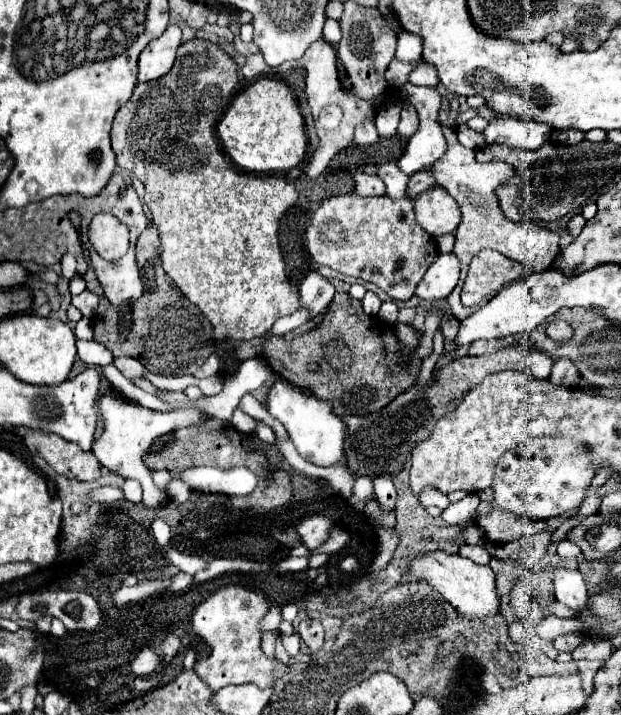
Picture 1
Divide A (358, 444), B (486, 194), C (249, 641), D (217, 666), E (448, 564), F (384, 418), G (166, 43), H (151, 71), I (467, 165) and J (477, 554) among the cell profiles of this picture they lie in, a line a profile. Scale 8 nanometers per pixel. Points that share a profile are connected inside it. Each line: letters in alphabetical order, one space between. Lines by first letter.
A F
B I
C D
E
G H
J

